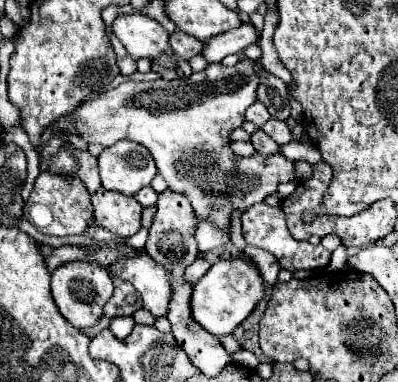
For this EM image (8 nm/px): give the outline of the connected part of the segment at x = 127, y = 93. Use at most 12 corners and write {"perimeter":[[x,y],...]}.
{"perimeter":[[251,59],[125,81],[75,109],[77,135],[145,145],[199,217],[229,229],[229,133]]}

